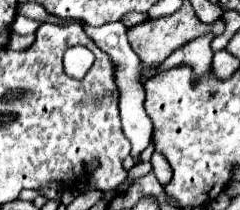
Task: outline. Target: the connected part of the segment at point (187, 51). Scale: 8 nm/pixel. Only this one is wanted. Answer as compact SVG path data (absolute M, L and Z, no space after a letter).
M212 35L208 37L198 37L196 41L188 41L188 45L182 45L178 51L174 51L160 67L162 69L170 69L174 65L180 65L180 63L186 63L186 65L192 65L194 71L200 75L202 71L208 71L208 65L212 63Z

